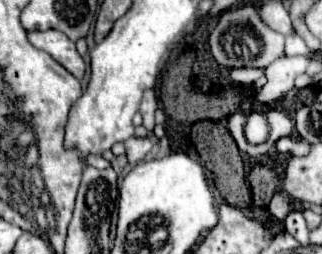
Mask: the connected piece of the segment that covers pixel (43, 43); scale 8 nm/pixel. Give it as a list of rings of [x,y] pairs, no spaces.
[[[34,30],[34,32],[28,32],[28,40],[36,48],[48,52],[58,64],[62,64],[76,78],[84,76],[84,60],[76,52],[74,42],[68,40],[66,34],[58,30]]]

